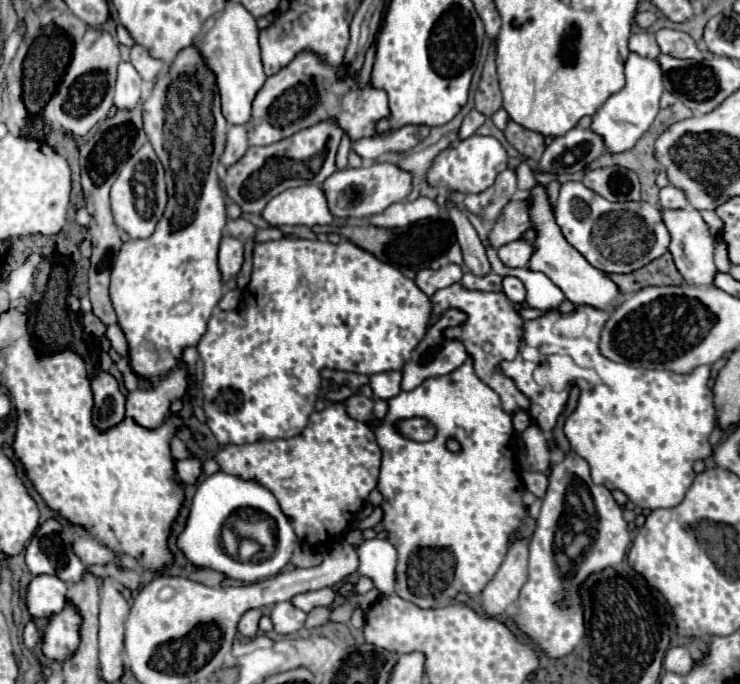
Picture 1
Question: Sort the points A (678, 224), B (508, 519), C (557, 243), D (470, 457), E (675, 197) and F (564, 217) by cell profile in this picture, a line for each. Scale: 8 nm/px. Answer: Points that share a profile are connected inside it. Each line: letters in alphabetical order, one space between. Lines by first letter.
A
B D
C
E
F

